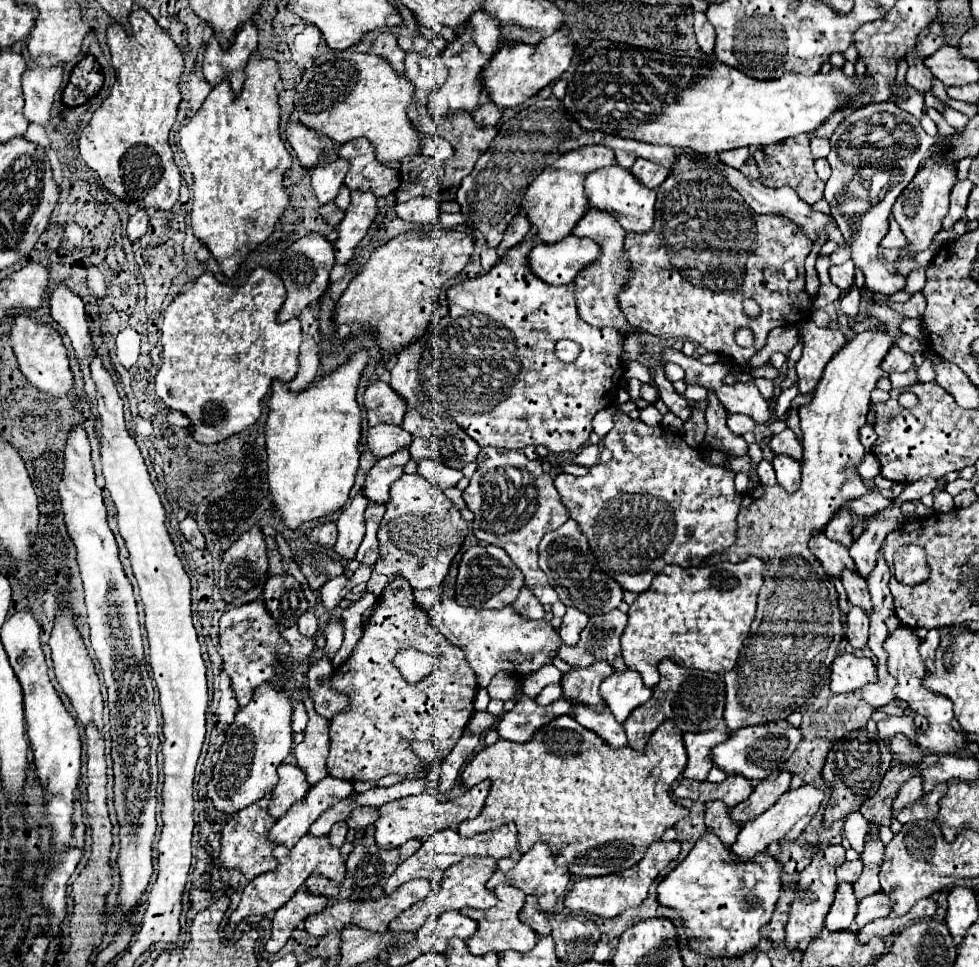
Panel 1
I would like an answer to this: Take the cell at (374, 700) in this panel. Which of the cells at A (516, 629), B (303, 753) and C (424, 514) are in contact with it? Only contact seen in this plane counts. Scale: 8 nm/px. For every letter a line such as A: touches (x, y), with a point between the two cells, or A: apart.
A: touches (441, 633)
B: touches (328, 748)
C: touches (408, 583)

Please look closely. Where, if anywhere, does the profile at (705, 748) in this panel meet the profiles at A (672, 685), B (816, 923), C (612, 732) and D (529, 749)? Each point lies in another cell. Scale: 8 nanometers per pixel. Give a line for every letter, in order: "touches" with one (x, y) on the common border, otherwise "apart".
A: touches (699, 731)
B: apart
C: apart
D: touches (687, 754)

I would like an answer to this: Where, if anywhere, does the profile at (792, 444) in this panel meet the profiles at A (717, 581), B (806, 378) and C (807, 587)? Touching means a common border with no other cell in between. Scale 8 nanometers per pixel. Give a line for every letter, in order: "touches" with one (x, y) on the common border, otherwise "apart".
A: apart
B: apart
C: touches (802, 449)

